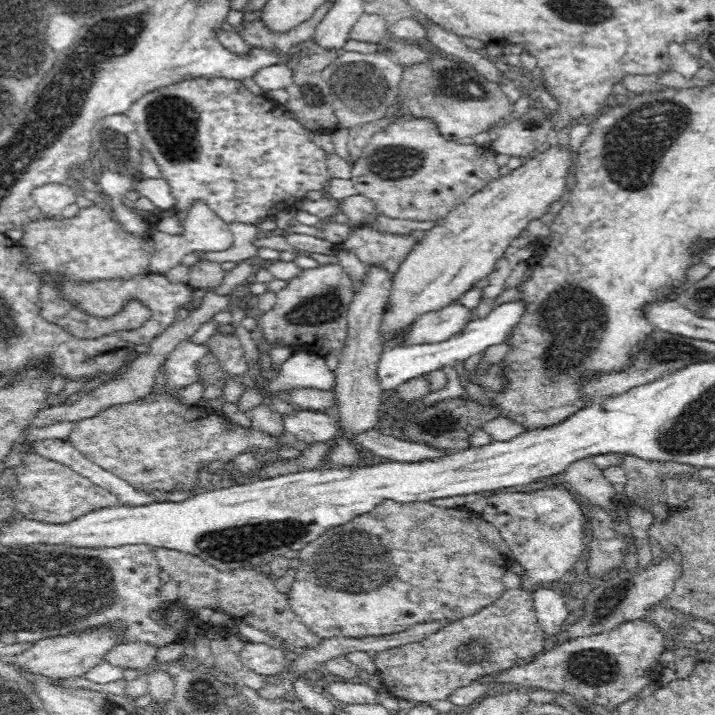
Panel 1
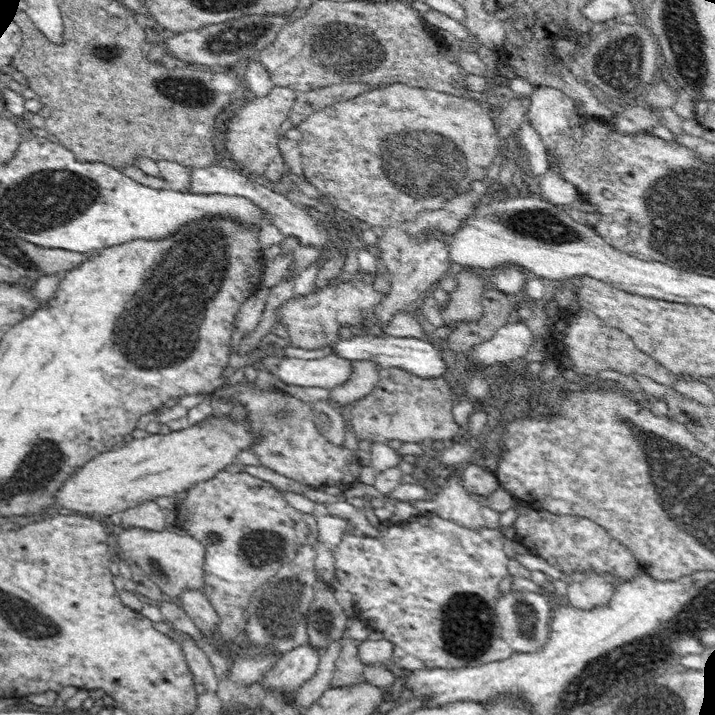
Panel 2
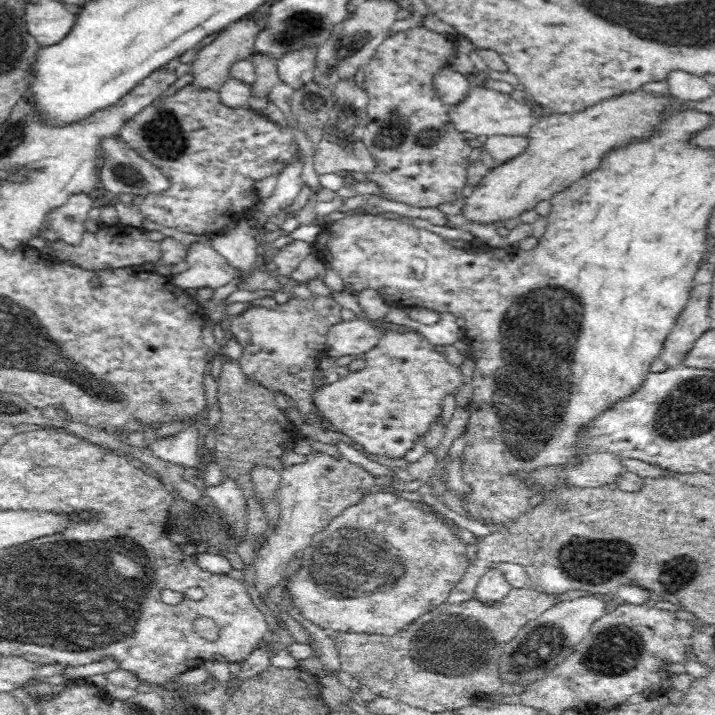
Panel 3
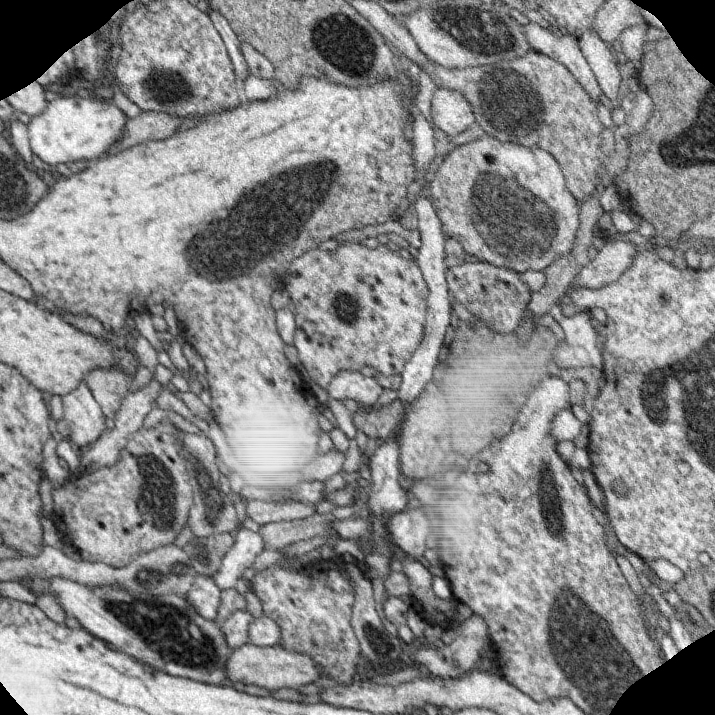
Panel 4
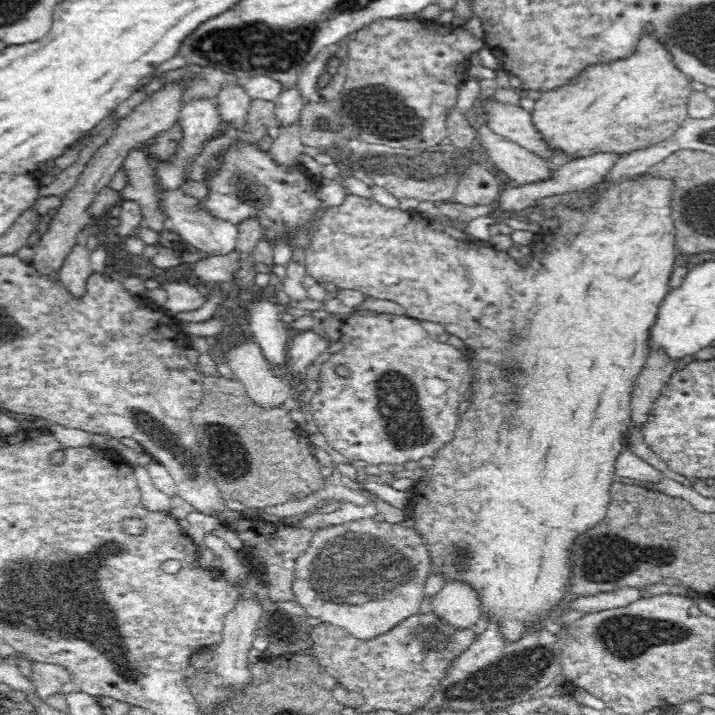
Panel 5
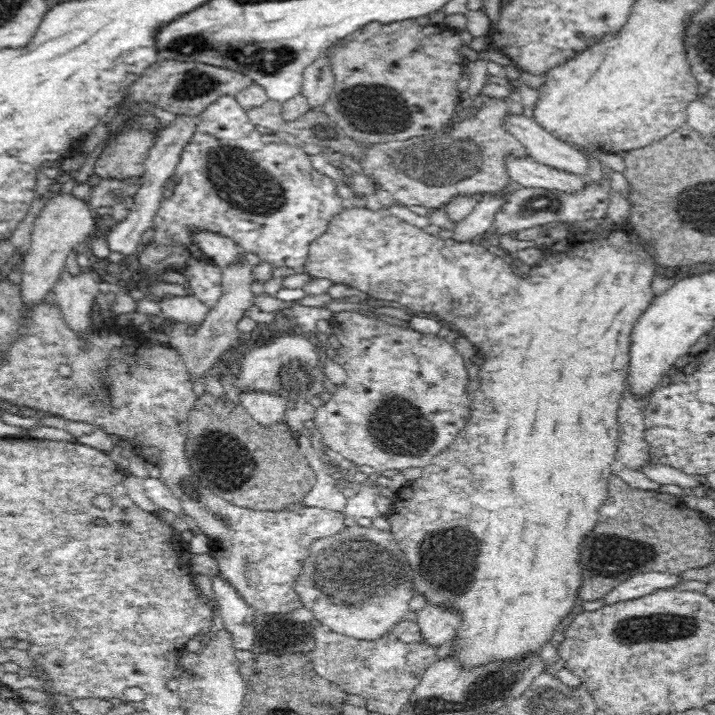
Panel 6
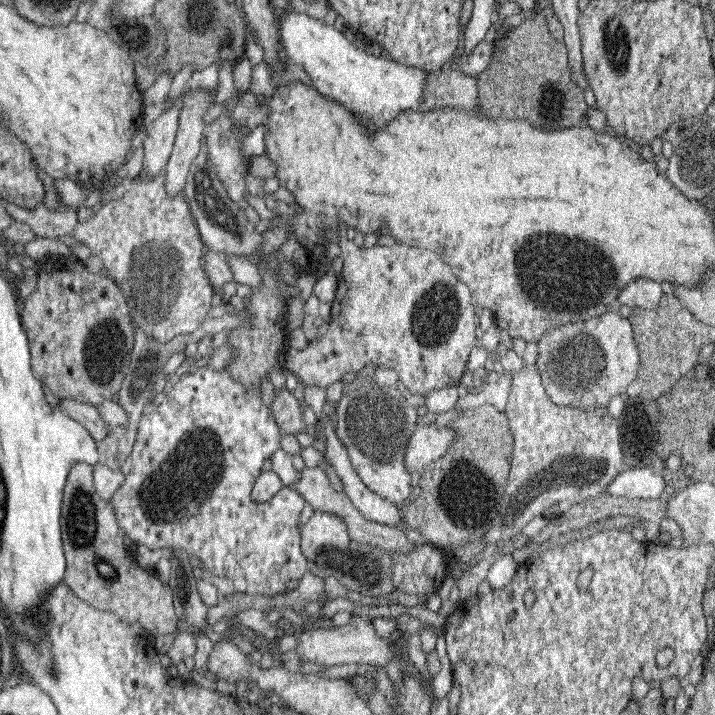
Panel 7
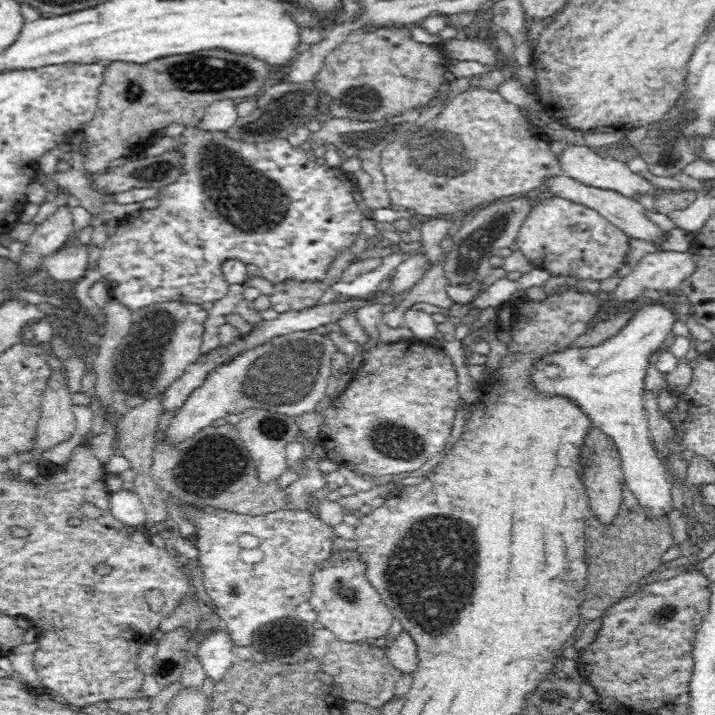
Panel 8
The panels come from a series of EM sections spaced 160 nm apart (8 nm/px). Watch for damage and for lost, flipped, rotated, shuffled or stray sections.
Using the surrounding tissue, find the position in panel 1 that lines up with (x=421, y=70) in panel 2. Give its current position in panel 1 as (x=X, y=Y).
(x=385, y=651)

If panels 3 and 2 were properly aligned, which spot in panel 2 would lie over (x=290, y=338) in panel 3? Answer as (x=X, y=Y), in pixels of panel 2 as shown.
(x=416, y=397)

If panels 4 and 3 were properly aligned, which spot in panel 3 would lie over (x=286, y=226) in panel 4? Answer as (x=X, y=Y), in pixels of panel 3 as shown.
(x=503, y=394)

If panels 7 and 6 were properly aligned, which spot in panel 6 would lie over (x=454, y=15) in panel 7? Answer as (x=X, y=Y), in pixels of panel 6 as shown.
(x=699, y=459)

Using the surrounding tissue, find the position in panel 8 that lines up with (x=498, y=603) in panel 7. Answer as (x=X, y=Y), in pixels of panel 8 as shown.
(x=110, y=495)

